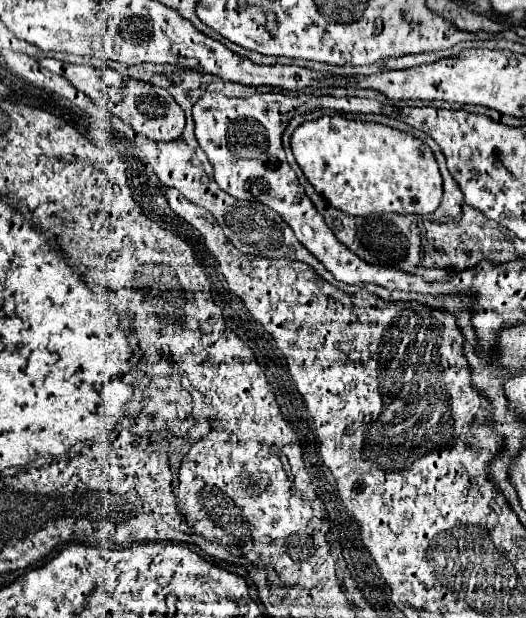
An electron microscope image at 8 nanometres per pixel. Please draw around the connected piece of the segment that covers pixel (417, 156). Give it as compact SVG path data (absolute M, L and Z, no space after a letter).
M322 116L304 122L292 134L292 152L306 180L336 210L350 216L370 214L432 214L442 200L442 176L432 150L416 136L374 122L348 120L344 116Z

